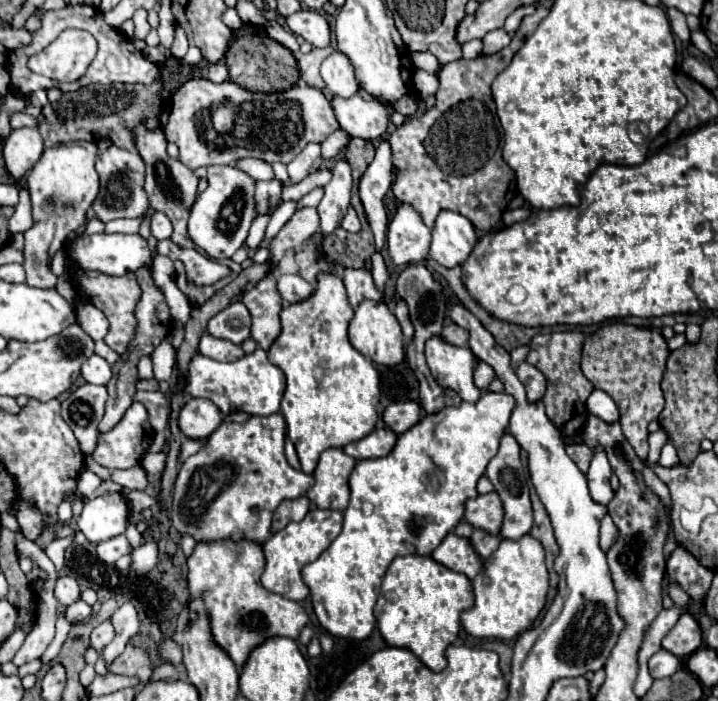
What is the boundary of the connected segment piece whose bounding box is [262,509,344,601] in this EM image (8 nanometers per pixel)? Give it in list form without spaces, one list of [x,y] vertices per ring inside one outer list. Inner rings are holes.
[[[310,509],[308,515],[298,523],[288,523],[282,531],[274,533],[264,545],[266,557],[266,571],[262,575],[262,585],[268,591],[284,595],[292,601],[304,601],[308,597],[308,587],[302,581],[302,567],[320,557],[320,553],[338,537],[342,531],[342,511],[334,509]]]

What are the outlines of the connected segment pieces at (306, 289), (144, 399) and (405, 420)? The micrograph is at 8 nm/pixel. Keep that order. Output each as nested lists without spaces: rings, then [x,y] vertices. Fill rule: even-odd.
[[[282,275],[278,279],[278,291],[284,301],[300,303],[300,301],[306,301],[314,293],[314,287],[306,283],[300,275]]]
[[[138,391],[134,401],[144,404],[150,424],[155,431],[162,431],[166,428],[170,409],[164,394],[159,391]]]
[[[404,401],[404,403],[392,403],[384,411],[384,423],[402,435],[410,427],[414,427],[420,421],[420,405],[414,401]]]

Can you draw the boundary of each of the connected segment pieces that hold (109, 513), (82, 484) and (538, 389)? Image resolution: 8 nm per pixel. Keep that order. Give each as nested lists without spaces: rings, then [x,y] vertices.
[[[104,493],[90,499],[78,517],[78,529],[88,541],[100,543],[122,535],[128,525],[128,501],[122,493]]]
[[[84,471],[78,479],[78,491],[84,495],[84,497],[94,497],[94,491],[98,489],[100,485],[100,477],[96,477],[92,471]]]
[[[522,361],[522,363],[516,367],[516,375],[518,375],[520,381],[524,383],[530,401],[538,401],[538,399],[544,395],[544,391],[546,391],[546,377],[544,377],[536,367],[532,367],[530,363]]]

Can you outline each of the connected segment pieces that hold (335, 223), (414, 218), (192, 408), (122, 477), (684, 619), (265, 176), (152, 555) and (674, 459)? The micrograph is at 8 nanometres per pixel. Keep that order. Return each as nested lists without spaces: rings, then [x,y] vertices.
[[[340,159],[332,169],[332,181],[324,187],[324,197],[316,207],[320,215],[320,231],[324,235],[340,227],[340,221],[344,219],[346,209],[350,205],[350,187],[350,165],[346,163],[346,159]]]
[[[400,203],[388,225],[388,253],[396,265],[424,261],[432,243],[432,231],[410,203]]]
[[[192,397],[180,411],[178,425],[186,437],[208,439],[222,423],[220,409],[210,399]]]
[[[140,465],[130,467],[130,469],[110,469],[106,479],[110,479],[110,481],[122,485],[124,489],[132,489],[132,491],[134,491],[134,489],[142,491],[142,489],[146,489],[146,485],[148,485],[146,471],[144,471]]]
[[[684,613],[662,641],[662,647],[674,653],[676,657],[692,655],[700,645],[702,645],[702,631],[698,621],[690,613]]]
[[[242,159],[236,163],[236,167],[246,171],[254,179],[260,179],[260,181],[272,181],[274,179],[272,167],[268,163],[262,163],[262,159]]]
[[[146,541],[146,543],[142,543],[142,545],[132,553],[130,569],[136,571],[136,573],[146,575],[148,571],[154,569],[156,561],[158,561],[158,545],[156,545],[154,541]]]
[[[666,443],[662,447],[662,455],[658,459],[658,465],[662,465],[662,467],[676,467],[678,465],[678,455],[676,455],[676,449],[672,443]]]

